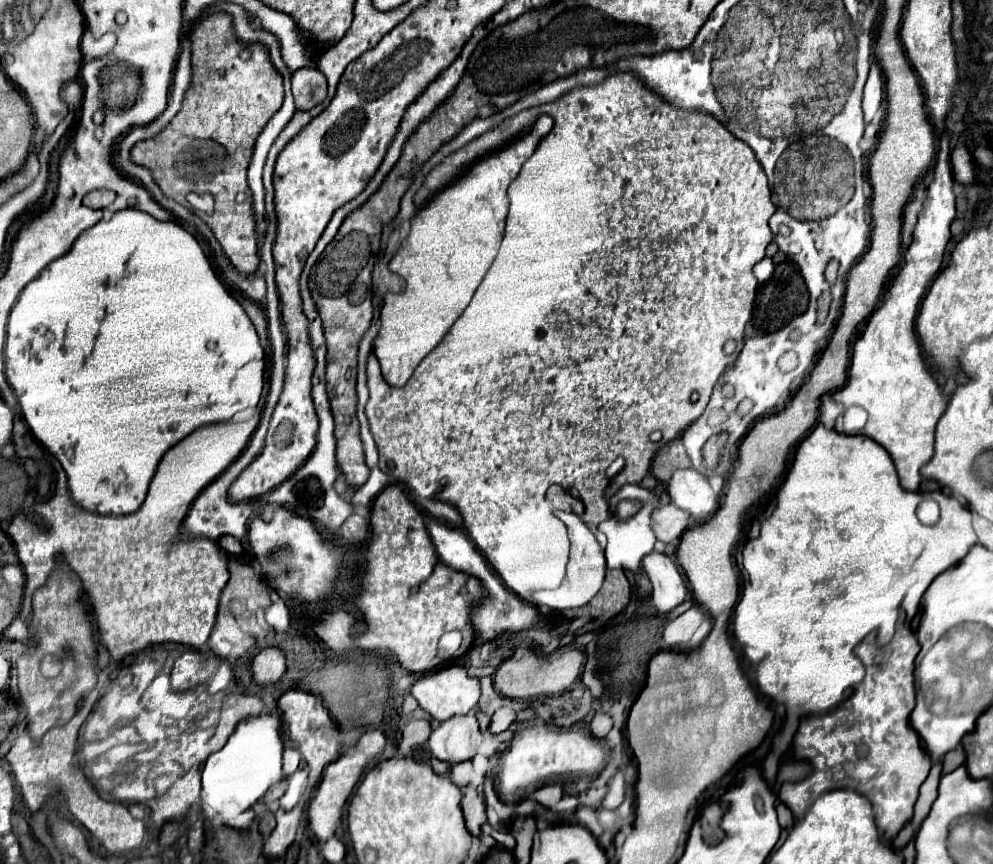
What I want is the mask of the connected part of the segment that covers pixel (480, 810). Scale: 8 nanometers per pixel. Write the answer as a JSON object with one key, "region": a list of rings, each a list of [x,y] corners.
{"region":[[[465,786],[463,788],[463,800],[461,800],[461,808],[463,808],[463,818],[465,818],[465,826],[471,832],[471,836],[481,838],[481,826],[485,822],[485,798],[483,792],[477,790],[475,786]]]}

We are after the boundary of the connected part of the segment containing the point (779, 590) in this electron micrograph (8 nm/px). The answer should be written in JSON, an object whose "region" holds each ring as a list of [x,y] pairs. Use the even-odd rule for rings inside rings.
{"region":[[[817,426],[797,448],[795,452],[795,458],[791,462],[791,468],[789,468],[789,476],[785,476],[785,482],[779,486],[775,498],[771,500],[771,504],[765,508],[765,512],[761,514],[761,518],[757,518],[753,522],[753,528],[751,528],[751,540],[749,544],[745,546],[743,550],[743,564],[745,564],[745,570],[749,575],[749,585],[745,585],[742,593],[741,600],[735,608],[735,614],[733,614],[733,630],[735,630],[735,638],[737,642],[741,644],[744,650],[746,658],[751,655],[762,655],[761,662],[755,666],[755,674],[757,674],[757,684],[759,684],[759,690],[767,696],[771,696],[775,702],[781,702],[785,704],[787,715],[795,715],[799,718],[804,716],[818,716],[823,712],[829,712],[833,710],[843,698],[847,698],[853,690],[855,684],[859,684],[865,676],[865,666],[863,662],[853,656],[853,648],[873,630],[879,630],[881,634],[881,644],[887,644],[891,638],[893,638],[893,632],[895,632],[895,622],[897,622],[897,616],[899,616],[899,606],[903,602],[903,596],[905,596],[905,590],[907,590],[907,582],[915,582],[915,590],[921,600],[921,594],[927,590],[927,586],[941,574],[945,572],[947,568],[955,566],[957,562],[961,562],[969,548],[977,542],[977,536],[973,532],[973,526],[971,526],[971,512],[959,504],[955,498],[949,498],[947,494],[943,492],[933,492],[933,494],[917,494],[917,492],[909,492],[905,488],[901,488],[901,484],[897,482],[897,472],[893,470],[893,460],[889,458],[889,454],[877,446],[877,442],[865,438],[865,436],[845,436],[845,434],[839,434],[835,430],[827,430],[825,426]],[[923,498],[933,498],[939,502],[939,508],[941,508],[941,518],[937,524],[933,526],[927,526],[923,524],[919,518],[917,518],[917,506]]]}

